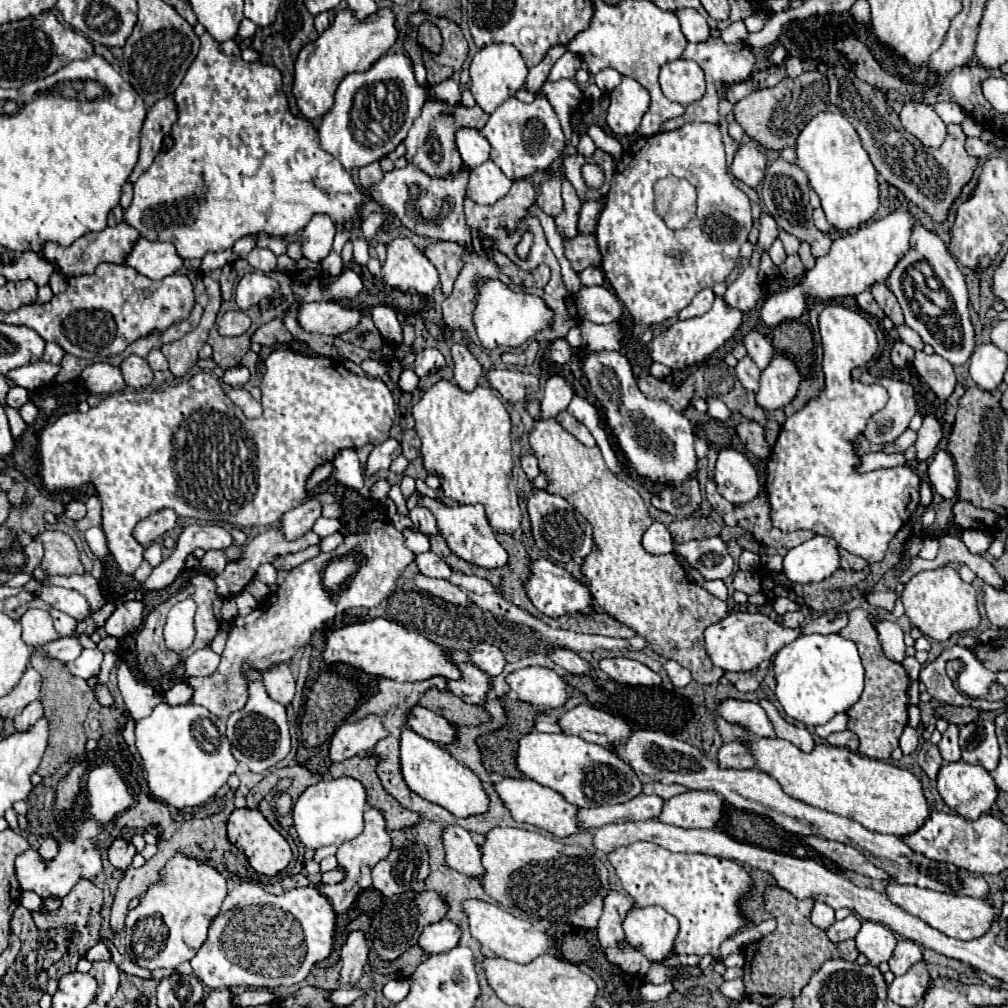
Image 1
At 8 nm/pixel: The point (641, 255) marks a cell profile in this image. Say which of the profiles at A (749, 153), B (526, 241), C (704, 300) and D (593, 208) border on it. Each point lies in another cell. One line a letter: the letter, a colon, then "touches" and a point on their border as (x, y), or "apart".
A: touches (731, 174)
B: apart
C: touches (690, 300)
D: touches (599, 215)

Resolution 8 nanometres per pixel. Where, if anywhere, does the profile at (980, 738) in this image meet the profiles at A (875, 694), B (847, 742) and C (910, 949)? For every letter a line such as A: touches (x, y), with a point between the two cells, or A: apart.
A: apart
B: apart
C: apart

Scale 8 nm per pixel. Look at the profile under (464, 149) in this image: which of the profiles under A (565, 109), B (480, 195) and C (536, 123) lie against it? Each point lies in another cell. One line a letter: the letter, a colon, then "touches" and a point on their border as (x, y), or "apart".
A: apart
B: touches (479, 165)
C: touches (488, 142)

